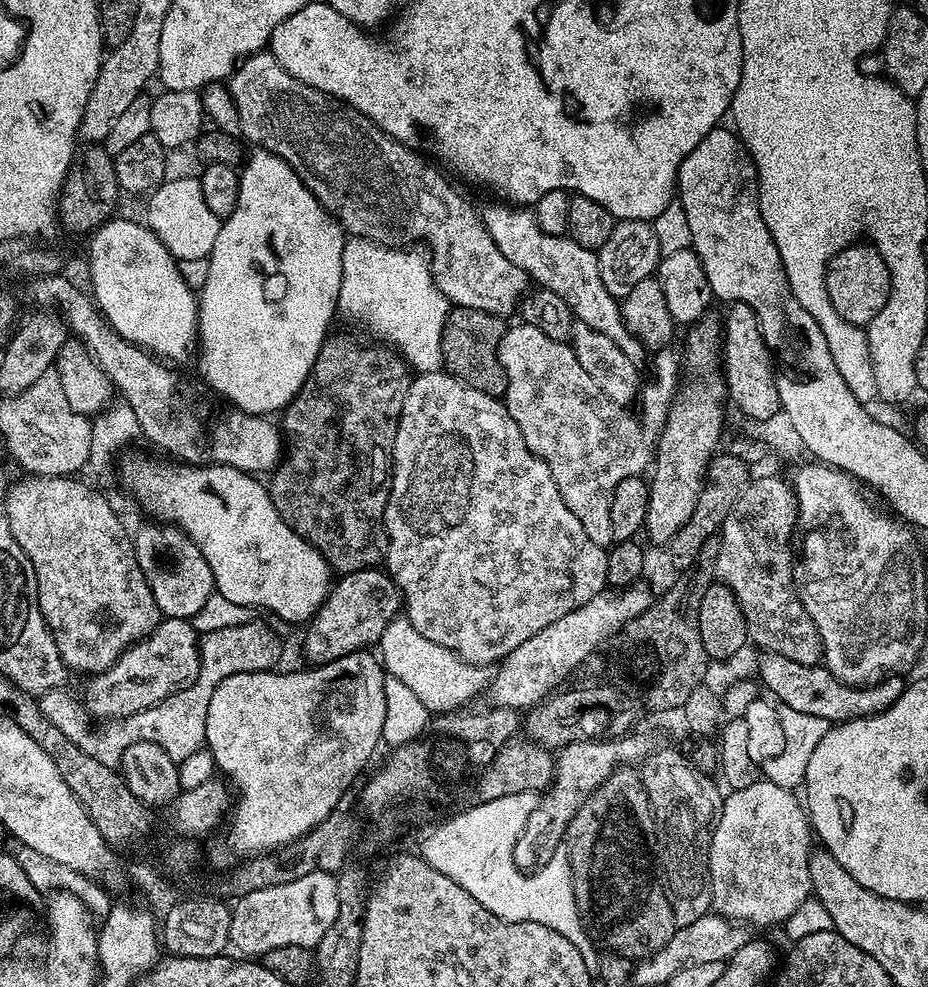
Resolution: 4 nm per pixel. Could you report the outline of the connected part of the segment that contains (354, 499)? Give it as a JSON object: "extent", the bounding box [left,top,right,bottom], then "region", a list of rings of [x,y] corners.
{"extent":[266,332,414,574],"region":[[[340,332],[337,336],[336,333],[329,335],[328,339],[324,341],[323,346],[318,350],[318,358],[314,362],[310,374],[302,382],[296,397],[289,402],[282,413],[282,419],[284,419],[282,435],[286,441],[284,454],[280,458],[280,463],[272,469],[266,480],[270,502],[274,502],[274,510],[278,510],[282,522],[286,522],[286,526],[290,526],[290,530],[294,530],[294,534],[298,534],[303,540],[310,542],[310,546],[314,546],[314,550],[318,550],[318,554],[322,554],[322,558],[327,562],[329,569],[336,574],[353,572],[363,568],[374,568],[385,563],[388,555],[388,534],[384,530],[386,485],[390,480],[392,447],[402,414],[402,402],[406,398],[406,390],[412,385],[414,379],[407,362],[395,348],[383,342],[364,340],[359,340],[358,337],[351,336],[348,332]]]}

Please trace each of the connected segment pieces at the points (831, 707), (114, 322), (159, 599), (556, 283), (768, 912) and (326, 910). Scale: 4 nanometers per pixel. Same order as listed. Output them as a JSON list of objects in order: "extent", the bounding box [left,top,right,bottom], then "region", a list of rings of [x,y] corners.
[{"extent":[760,651,906,725],"region":[[[761,651],[760,676],[761,685],[768,687],[767,695],[790,710],[799,710],[801,714],[814,714],[814,718],[826,718],[833,725],[845,720],[860,720],[863,716],[873,716],[884,712],[904,693],[906,680],[903,675],[885,676],[875,684],[843,684],[828,668],[799,664],[791,658],[782,658],[782,654]]]},{"extent":[88,218,198,364],"region":[[[114,218],[96,229],[95,232],[91,233],[89,240],[92,240],[88,244],[88,276],[92,279],[90,296],[108,327],[117,332],[122,339],[128,340],[129,343],[136,345],[137,348],[143,348],[145,352],[159,358],[161,361],[169,362],[168,360],[173,360],[176,364],[184,364],[191,356],[193,359],[194,353],[198,348],[198,296],[194,289],[186,286],[186,282],[182,282],[179,263],[170,254],[170,250],[166,250],[166,246],[162,246],[162,242],[158,242],[155,234],[143,223],[135,224],[132,220],[119,220],[119,218]]]},{"extent":[132,522,214,620],"region":[[[147,522],[132,536],[132,549],[136,555],[138,566],[150,586],[150,594],[154,594],[154,602],[158,606],[161,617],[191,620],[192,616],[202,609],[206,600],[214,592],[210,566],[206,566],[206,558],[202,558],[202,550],[181,528],[163,522]]]},{"extent":[482,202,646,362],"region":[[[504,202],[495,203],[485,211],[483,209],[482,212],[484,226],[490,234],[490,238],[494,240],[494,246],[498,246],[498,250],[502,250],[502,254],[506,254],[506,258],[510,258],[510,262],[514,262],[514,266],[518,266],[518,270],[525,272],[539,287],[558,294],[558,298],[562,298],[566,302],[566,306],[570,306],[573,317],[579,323],[590,326],[590,330],[598,330],[598,334],[606,334],[606,338],[612,338],[622,350],[622,354],[626,354],[626,358],[637,362],[643,361],[646,349],[626,330],[618,300],[603,288],[597,253],[593,249],[578,246],[578,242],[574,242],[569,235],[542,234],[542,230],[538,230],[538,222],[534,222],[531,211],[527,207],[509,206]]]},{"extent":[710,778,814,926],"region":[[[757,778],[746,790],[729,791],[723,797],[720,815],[712,830],[710,882],[711,911],[745,926],[780,924],[788,920],[812,896],[810,858],[814,851],[814,833],[801,797],[793,789],[774,786],[774,782]]]},{"extent":[230,872,338,958],"region":[[[331,872],[306,874],[302,878],[294,878],[294,882],[286,882],[282,886],[270,886],[267,890],[254,890],[254,894],[239,897],[231,905],[230,944],[241,957],[263,958],[270,950],[278,950],[278,946],[306,946],[315,949],[317,942],[334,926],[334,918],[338,918],[338,882]]]}]

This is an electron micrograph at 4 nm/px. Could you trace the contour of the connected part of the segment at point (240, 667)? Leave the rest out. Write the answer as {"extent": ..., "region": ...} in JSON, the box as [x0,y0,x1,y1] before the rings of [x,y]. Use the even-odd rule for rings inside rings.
{"extent":[90,622,280,765],"region":[[[260,622],[246,625],[229,626],[226,629],[214,630],[199,637],[200,669],[198,678],[189,688],[175,692],[170,698],[158,702],[153,708],[142,710],[133,716],[115,721],[108,732],[100,732],[90,743],[90,751],[98,762],[119,765],[121,751],[134,742],[154,742],[170,754],[174,761],[182,761],[190,754],[205,747],[206,710],[210,710],[210,698],[218,690],[218,682],[226,682],[234,674],[247,672],[266,672],[277,667],[280,660],[280,640]]]}

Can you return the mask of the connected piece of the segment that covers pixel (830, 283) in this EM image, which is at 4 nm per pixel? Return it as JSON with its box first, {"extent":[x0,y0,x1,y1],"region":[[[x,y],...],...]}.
{"extent":[826,242,890,326],"region":[[[857,242],[843,248],[828,263],[826,274],[826,290],[830,294],[834,309],[848,323],[867,326],[875,315],[886,306],[887,295],[890,294],[890,270],[886,270],[886,262],[882,262],[882,254],[872,244]]]}

